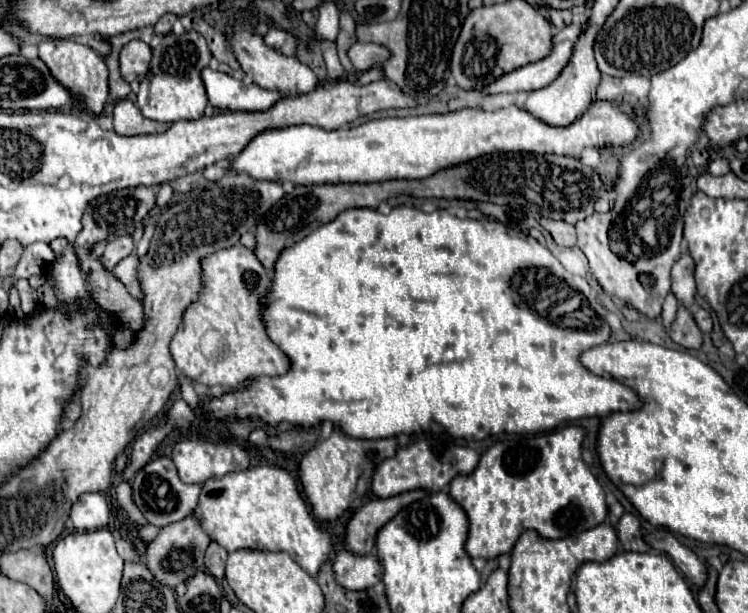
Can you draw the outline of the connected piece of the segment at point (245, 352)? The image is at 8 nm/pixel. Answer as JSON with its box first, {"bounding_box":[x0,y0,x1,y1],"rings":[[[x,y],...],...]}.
{"bounding_box":[170,245,290,391],"rings":[[[236,245],[230,247],[228,251],[212,253],[208,259],[204,259],[202,269],[204,269],[204,291],[200,293],[198,303],[192,303],[192,307],[188,307],[188,311],[184,313],[184,323],[178,327],[170,343],[170,353],[174,357],[178,371],[188,379],[192,379],[194,383],[206,387],[218,385],[224,391],[248,387],[260,375],[268,375],[268,377],[284,375],[290,369],[290,359],[268,337],[266,325],[262,321],[264,307],[266,307],[264,295],[270,293],[272,281],[268,271],[256,259],[256,255],[250,249]]]}

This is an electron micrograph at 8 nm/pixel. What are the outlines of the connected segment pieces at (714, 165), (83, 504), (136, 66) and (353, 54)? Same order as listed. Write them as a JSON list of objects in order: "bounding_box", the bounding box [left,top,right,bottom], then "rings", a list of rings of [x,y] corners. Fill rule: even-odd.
[{"bounding_box":[708,159,732,175],"rings":[[[712,159],[710,163],[708,163],[708,173],[712,173],[712,175],[726,175],[726,173],[730,173],[732,169],[730,169],[730,161],[728,159]]]},{"bounding_box":[70,493,110,531],"rings":[[[84,493],[74,505],[70,513],[70,521],[74,523],[76,531],[88,531],[88,529],[100,529],[108,525],[110,509],[100,493]]]},{"bounding_box":[120,41,152,81],"rings":[[[130,41],[120,53],[120,71],[126,81],[142,81],[150,71],[152,49],[144,41]]]},{"bounding_box":[348,43,390,73],"rings":[[[354,43],[348,51],[348,57],[358,73],[372,69],[374,65],[382,65],[390,59],[390,51],[378,43]]]}]

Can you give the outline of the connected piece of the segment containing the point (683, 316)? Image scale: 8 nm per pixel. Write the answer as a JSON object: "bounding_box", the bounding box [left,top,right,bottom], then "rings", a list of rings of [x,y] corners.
{"bounding_box":[668,305,702,349],"rings":[[[684,305],[678,307],[678,315],[674,323],[668,329],[668,335],[674,343],[686,347],[686,349],[700,349],[702,345],[702,333],[692,317],[692,311],[688,311]]]}

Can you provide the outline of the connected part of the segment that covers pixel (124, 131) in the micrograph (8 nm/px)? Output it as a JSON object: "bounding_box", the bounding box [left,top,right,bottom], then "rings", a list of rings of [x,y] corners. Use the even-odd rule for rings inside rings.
{"bounding_box":[114,99,166,135],"rings":[[[120,99],[114,105],[114,131],[118,135],[146,135],[146,133],[164,133],[166,123],[144,119],[136,105],[130,99]]]}

